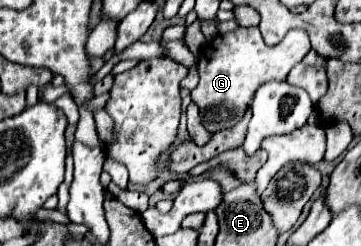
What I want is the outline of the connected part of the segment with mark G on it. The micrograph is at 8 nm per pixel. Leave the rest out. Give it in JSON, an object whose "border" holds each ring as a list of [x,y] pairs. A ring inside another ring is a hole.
{"border":[[[256,26],[218,34],[212,42],[204,46],[200,54],[200,84],[192,90],[192,100],[200,108],[204,128],[208,128],[208,132],[232,128],[244,116],[256,90],[270,80],[284,82],[288,72],[306,56],[308,50],[310,40],[304,30],[290,30],[276,46],[264,44],[260,28]]]}

